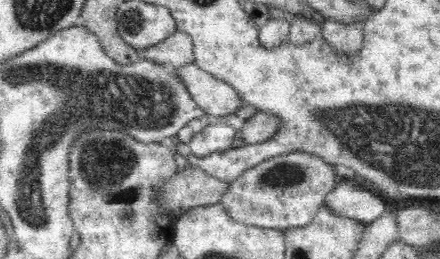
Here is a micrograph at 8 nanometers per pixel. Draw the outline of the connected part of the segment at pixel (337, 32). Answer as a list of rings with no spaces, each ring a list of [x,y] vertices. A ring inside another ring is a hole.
[[[331,18],[325,20],[321,27],[324,40],[339,54],[356,58],[364,44],[364,25],[360,22],[342,24]]]

